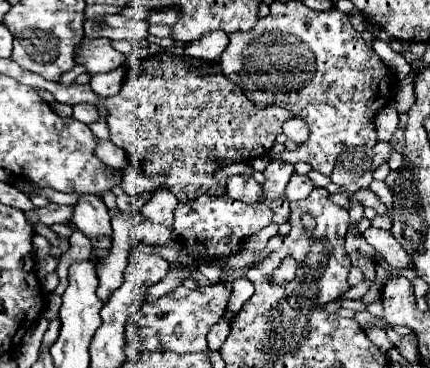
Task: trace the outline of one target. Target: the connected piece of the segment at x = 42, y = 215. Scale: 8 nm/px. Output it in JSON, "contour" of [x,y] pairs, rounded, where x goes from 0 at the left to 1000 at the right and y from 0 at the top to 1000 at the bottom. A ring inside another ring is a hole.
{"contour":[[[114,552],[109,563],[63,573],[58,584],[63,584],[63,595],[67,595],[72,611],[95,606],[95,611],[119,617],[123,606],[156,606],[156,601],[165,601],[165,557],[128,557],[128,552]]]}

